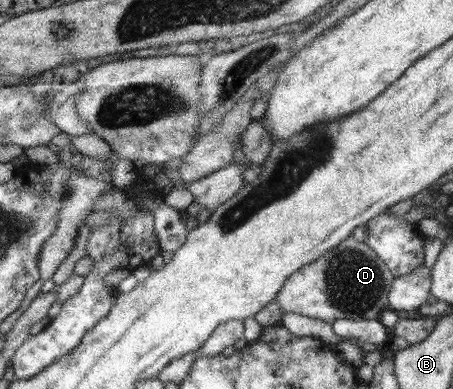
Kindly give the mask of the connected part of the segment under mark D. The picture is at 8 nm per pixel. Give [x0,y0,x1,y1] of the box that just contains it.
[277,236,394,324]

